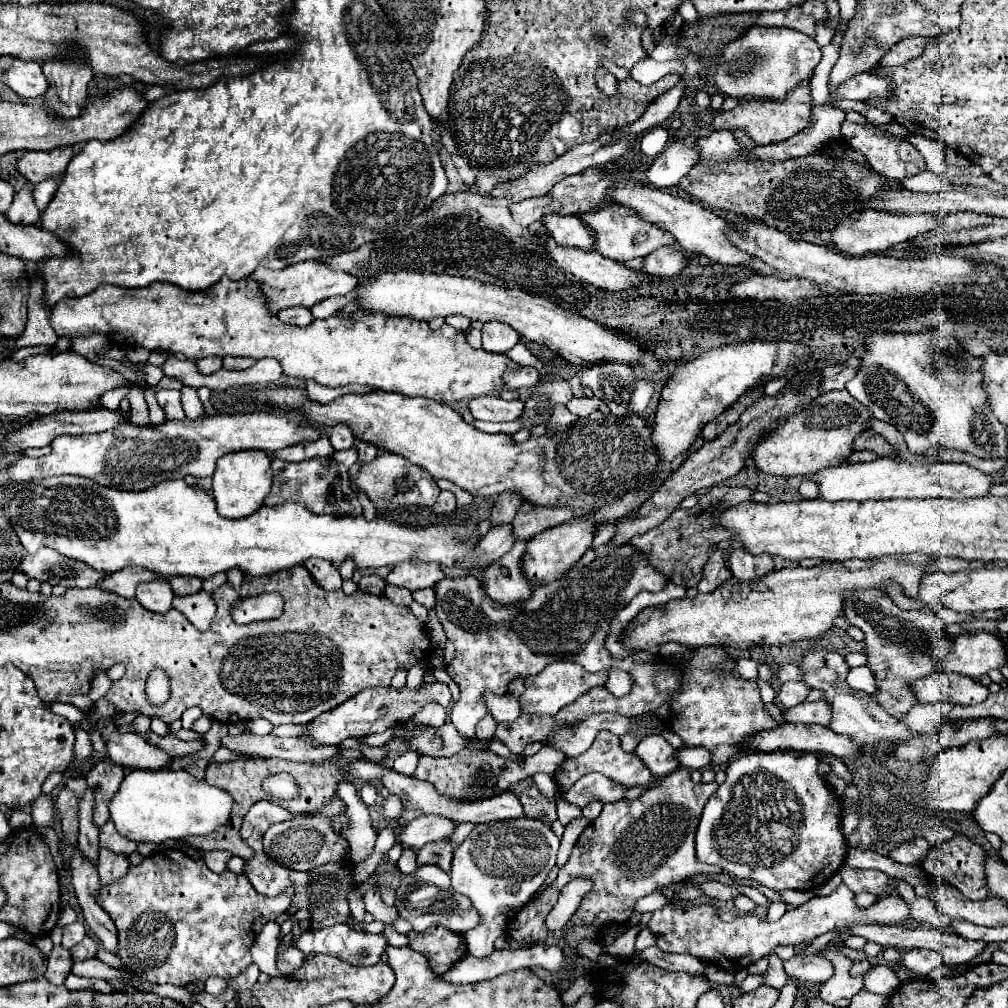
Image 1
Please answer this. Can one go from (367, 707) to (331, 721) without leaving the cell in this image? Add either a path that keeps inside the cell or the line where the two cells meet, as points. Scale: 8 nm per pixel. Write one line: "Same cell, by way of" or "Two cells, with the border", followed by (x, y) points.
Same cell, by way of (363, 716)

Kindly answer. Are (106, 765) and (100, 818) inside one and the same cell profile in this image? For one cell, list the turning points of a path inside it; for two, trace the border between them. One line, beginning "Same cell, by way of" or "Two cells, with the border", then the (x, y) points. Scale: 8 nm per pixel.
Same cell, by way of (110, 787), (102, 811)

